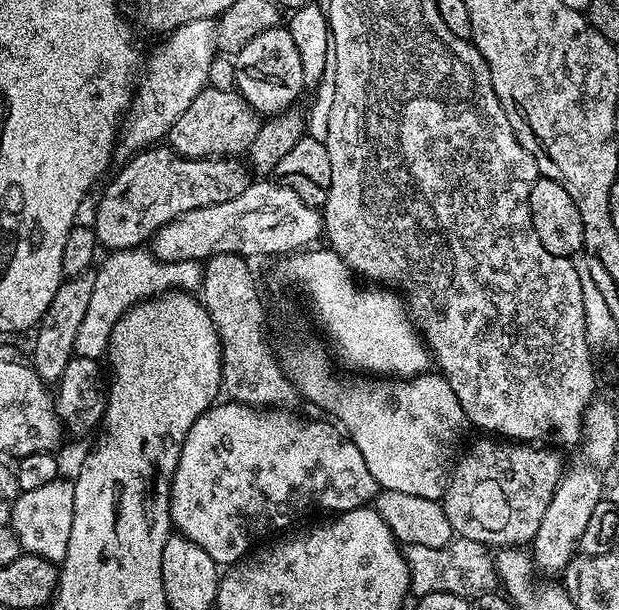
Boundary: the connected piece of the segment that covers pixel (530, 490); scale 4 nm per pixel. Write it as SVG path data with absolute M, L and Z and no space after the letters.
M508 440L492 441L496 442L476 442L465 454L463 451L459 455L451 471L448 487L444 489L442 505L453 531L459 537L480 542L489 548L516 548L531 543L538 532L542 515L564 475L566 462L552 448L541 448L536 444L513 444Z

